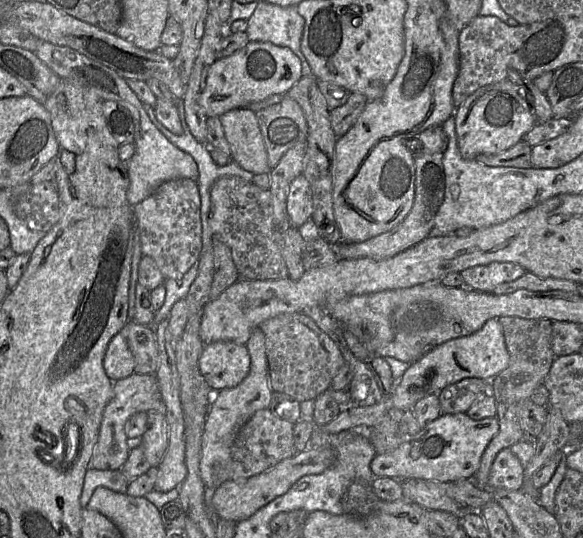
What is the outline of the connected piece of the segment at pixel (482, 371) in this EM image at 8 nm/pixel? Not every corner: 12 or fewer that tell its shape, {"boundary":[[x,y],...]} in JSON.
{"boundary":[[498,319],[435,347],[396,382],[392,404],[412,409],[462,379],[508,366]]}

